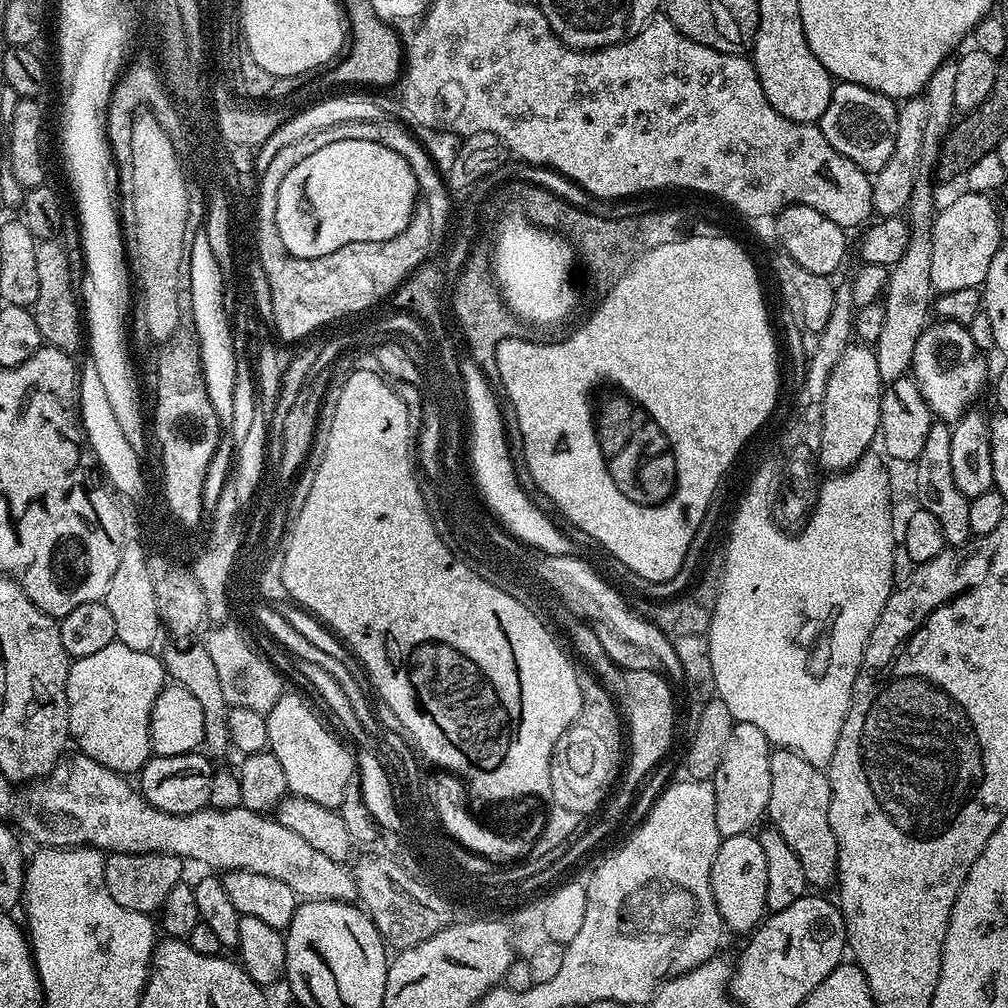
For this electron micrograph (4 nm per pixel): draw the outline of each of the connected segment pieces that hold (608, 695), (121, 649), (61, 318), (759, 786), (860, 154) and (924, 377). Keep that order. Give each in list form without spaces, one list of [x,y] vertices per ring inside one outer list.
[[[577,671],[576,677],[582,690],[582,706],[578,718],[569,724],[552,751],[550,800],[566,810],[587,814],[597,807],[596,812],[609,799],[617,783],[622,768],[622,716],[613,693],[606,691],[591,671]]]
[[[114,643],[86,658],[72,660],[66,678],[68,730],[83,755],[94,758],[102,766],[121,774],[136,774],[153,755],[150,742],[150,714],[154,702],[166,683],[164,661],[155,651],[130,650],[130,646]]]
[[[59,239],[41,240],[36,245],[38,298],[31,314],[38,322],[41,341],[49,348],[76,354],[82,344],[82,308],[76,305],[76,292],[72,289],[72,264],[68,252]]]
[[[750,722],[733,723],[730,738],[726,738],[726,750],[718,762],[718,770],[711,781],[714,786],[714,818],[718,822],[721,837],[743,836],[765,819],[770,802],[770,758],[774,751],[766,734]]]
[[[837,83],[832,90],[832,101],[826,106],[823,116],[818,121],[818,127],[824,131],[824,137],[846,158],[850,158],[859,168],[865,170],[879,170],[894,154],[896,145],[896,113],[897,105],[888,96],[867,88],[861,84]]]
[[[937,319],[937,324],[929,323],[914,346],[914,354],[910,369],[911,379],[920,386],[922,398],[928,403],[933,417],[940,422],[955,422],[973,407],[972,399],[984,388],[984,383],[989,383],[988,364],[985,353],[974,342],[971,331],[957,320]]]

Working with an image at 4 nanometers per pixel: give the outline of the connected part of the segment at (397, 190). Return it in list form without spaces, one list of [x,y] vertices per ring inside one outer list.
[[[329,140],[324,142],[321,149],[315,154],[310,154],[310,158],[302,158],[302,162],[298,162],[298,166],[294,166],[294,170],[290,170],[290,174],[286,174],[286,178],[282,178],[280,189],[275,192],[274,199],[276,209],[280,211],[279,228],[280,232],[284,232],[284,244],[288,244],[288,248],[292,248],[292,252],[300,252],[300,256],[314,256],[322,252],[331,252],[332,248],[336,248],[340,244],[346,246],[348,240],[380,240],[380,236],[392,238],[394,234],[400,234],[402,230],[406,230],[412,213],[418,207],[418,189],[414,174],[406,162],[406,158],[402,158],[402,154],[394,154],[394,150],[390,150],[378,142],[358,142],[357,140],[332,142]]]

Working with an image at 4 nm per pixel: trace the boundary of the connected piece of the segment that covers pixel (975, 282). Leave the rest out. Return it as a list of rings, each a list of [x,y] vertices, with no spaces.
[[[969,190],[962,191],[961,196],[956,196],[944,209],[942,207],[935,213],[934,219],[932,221],[932,252],[933,258],[931,259],[930,267],[930,278],[932,279],[932,287],[937,293],[947,294],[953,292],[954,290],[966,290],[967,288],[979,289],[984,283],[986,274],[990,270],[990,262],[994,258],[994,254],[1002,247],[1002,239],[1000,235],[1000,215],[1001,213],[996,210],[996,204],[992,201],[993,197],[991,195],[982,192],[972,192]]]

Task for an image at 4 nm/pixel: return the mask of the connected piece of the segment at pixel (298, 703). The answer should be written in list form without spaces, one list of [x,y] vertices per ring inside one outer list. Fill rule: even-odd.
[[[292,690],[274,702],[266,714],[268,722],[268,748],[278,758],[286,773],[289,793],[293,796],[310,798],[318,806],[339,809],[346,795],[346,782],[354,778],[353,753],[344,749],[344,744],[312,713],[312,708]]]

